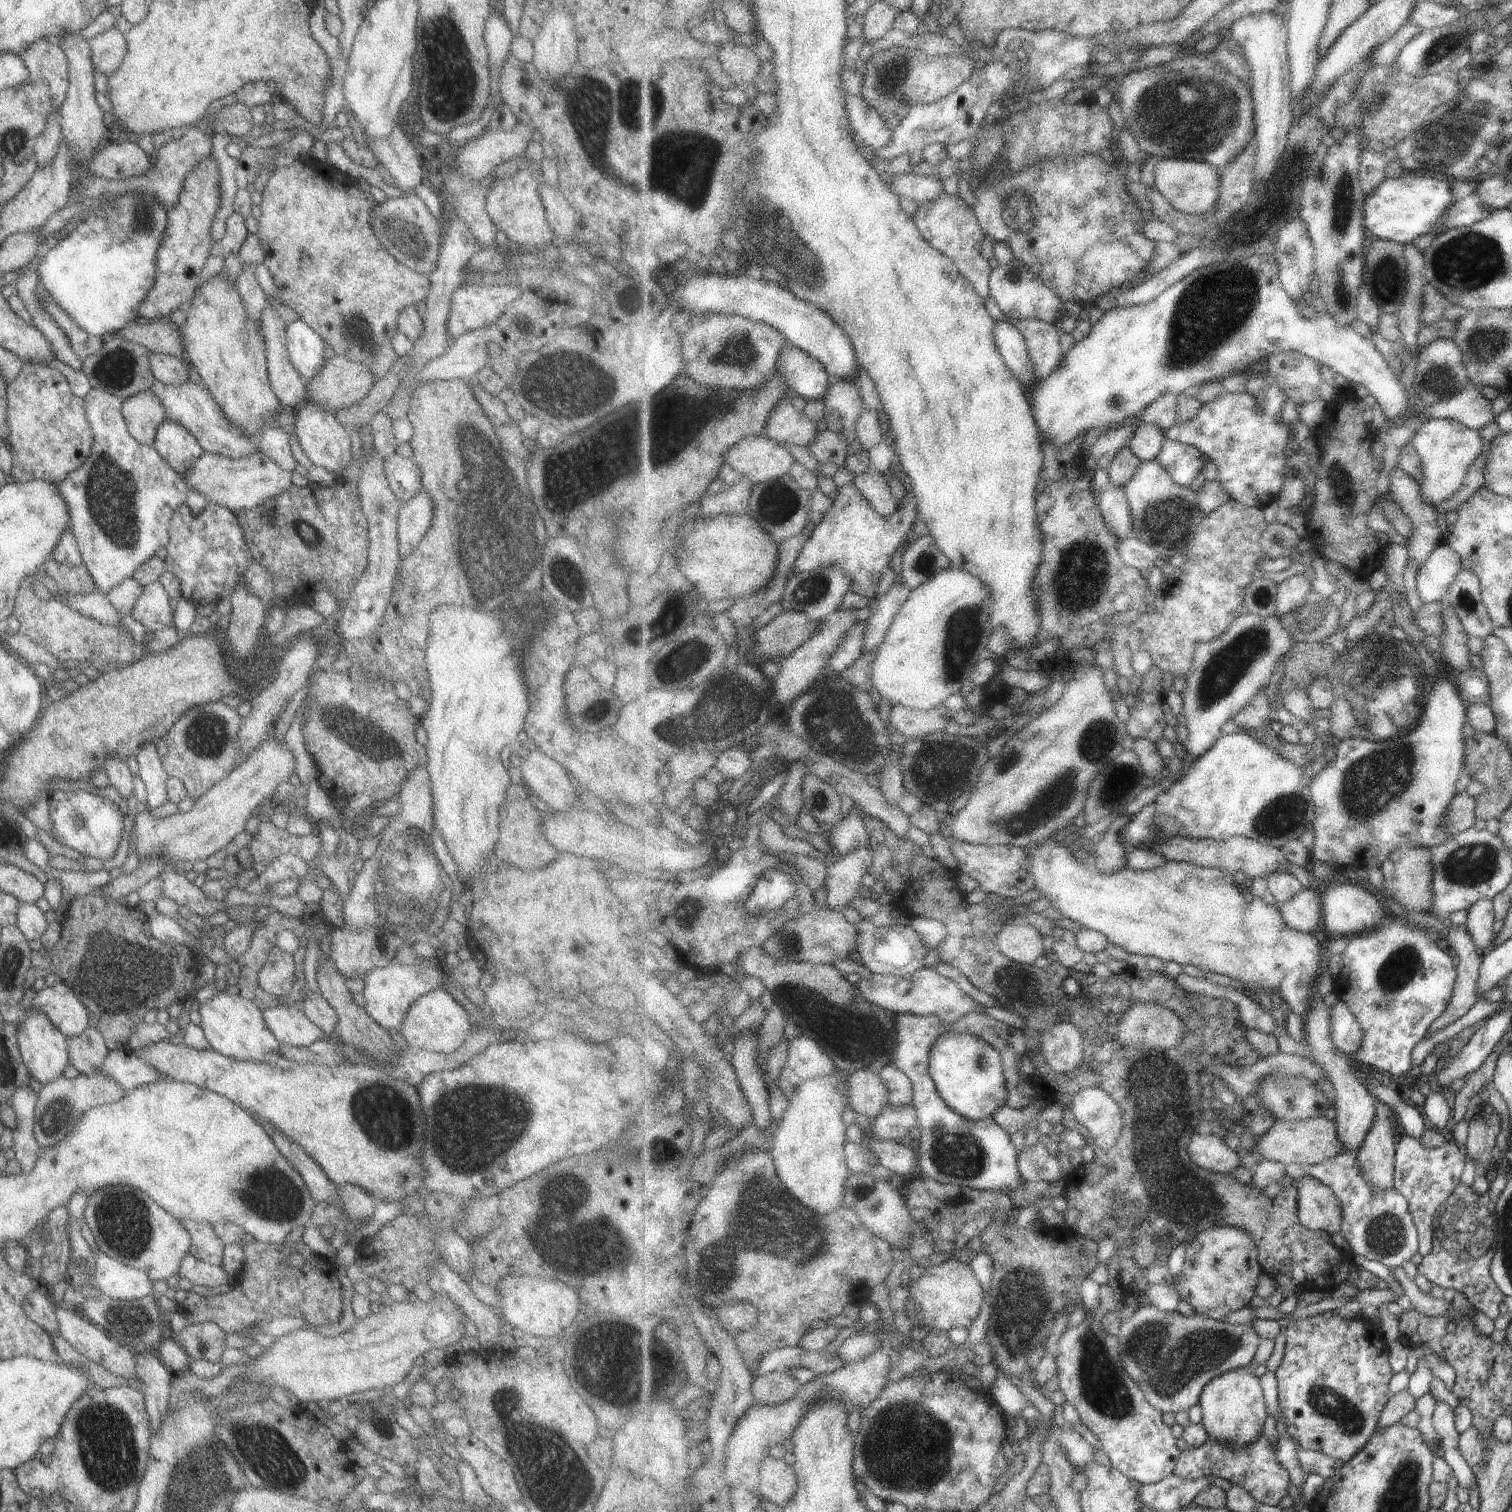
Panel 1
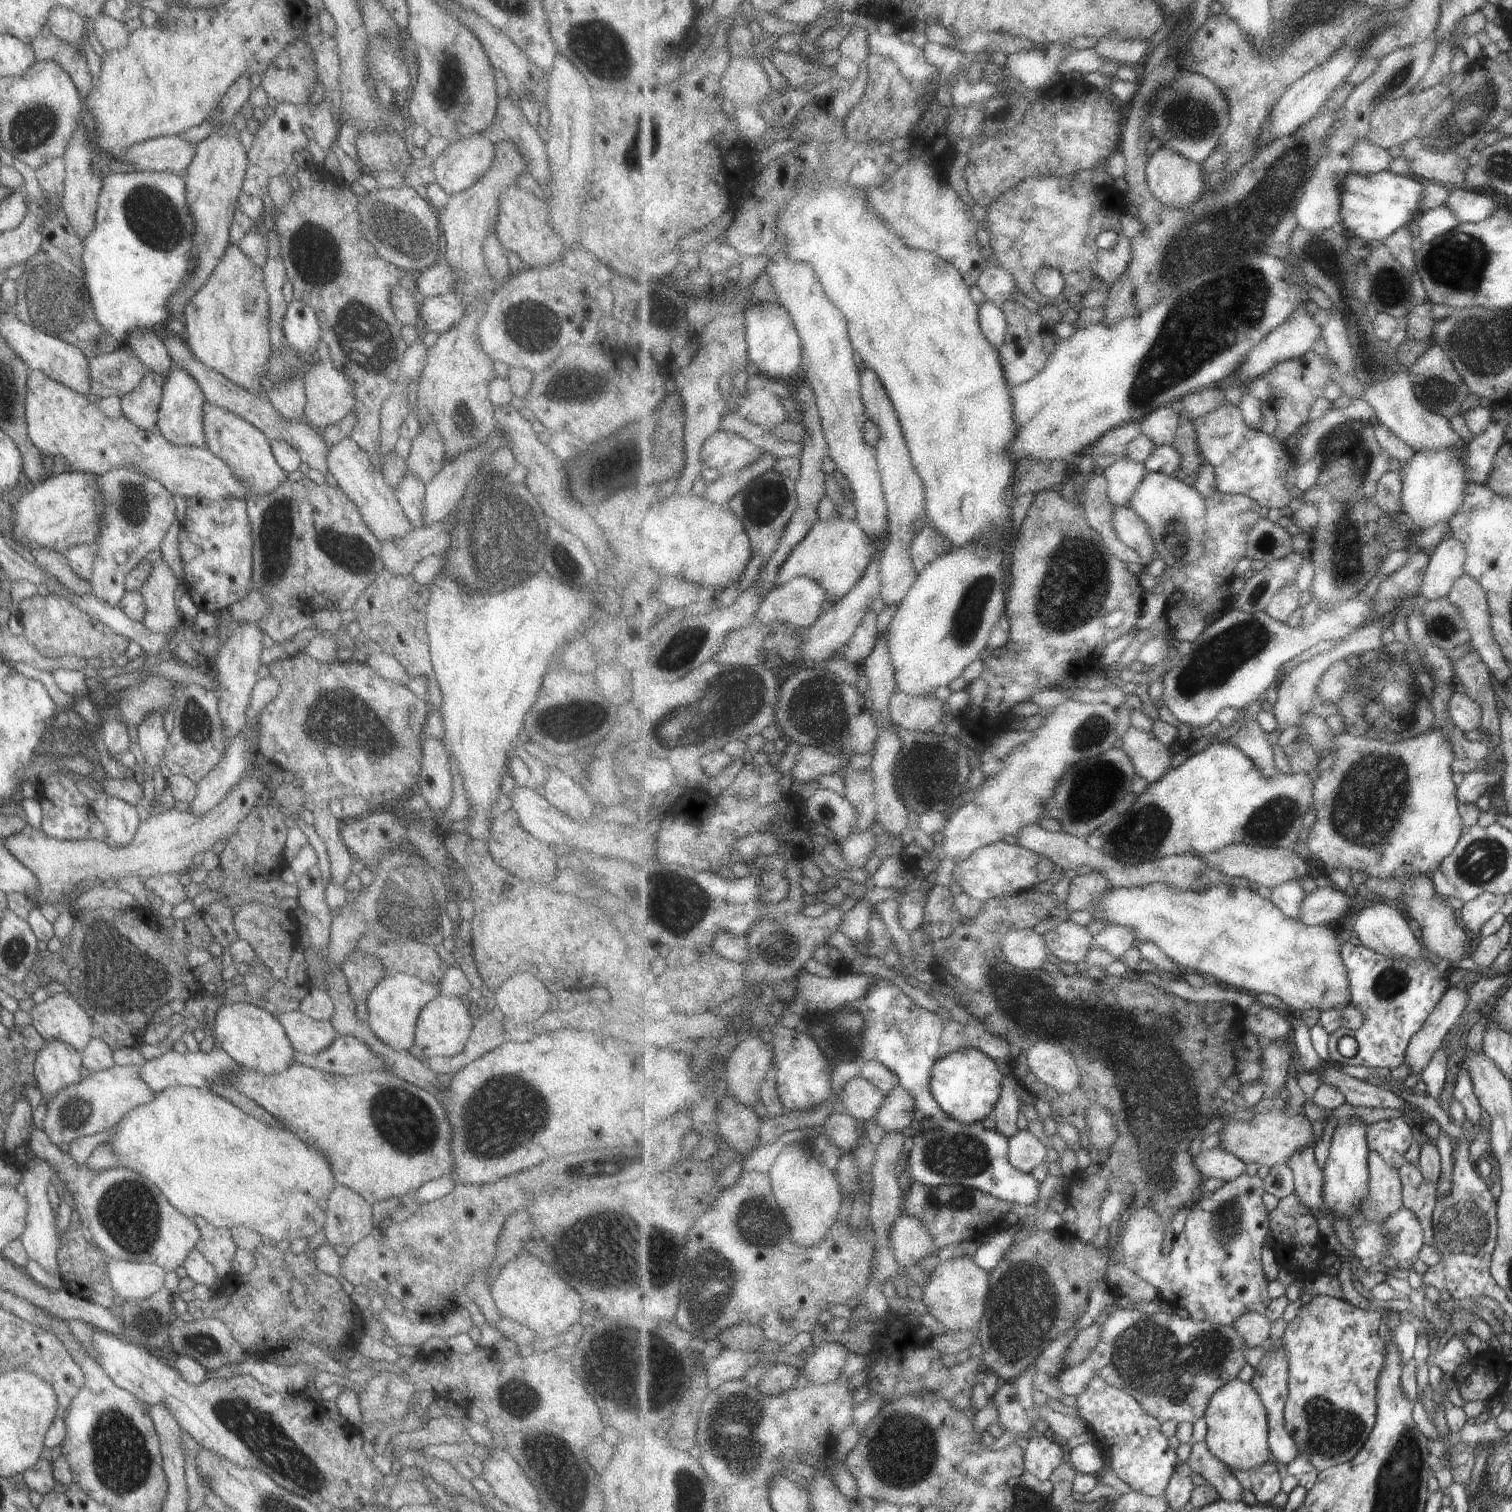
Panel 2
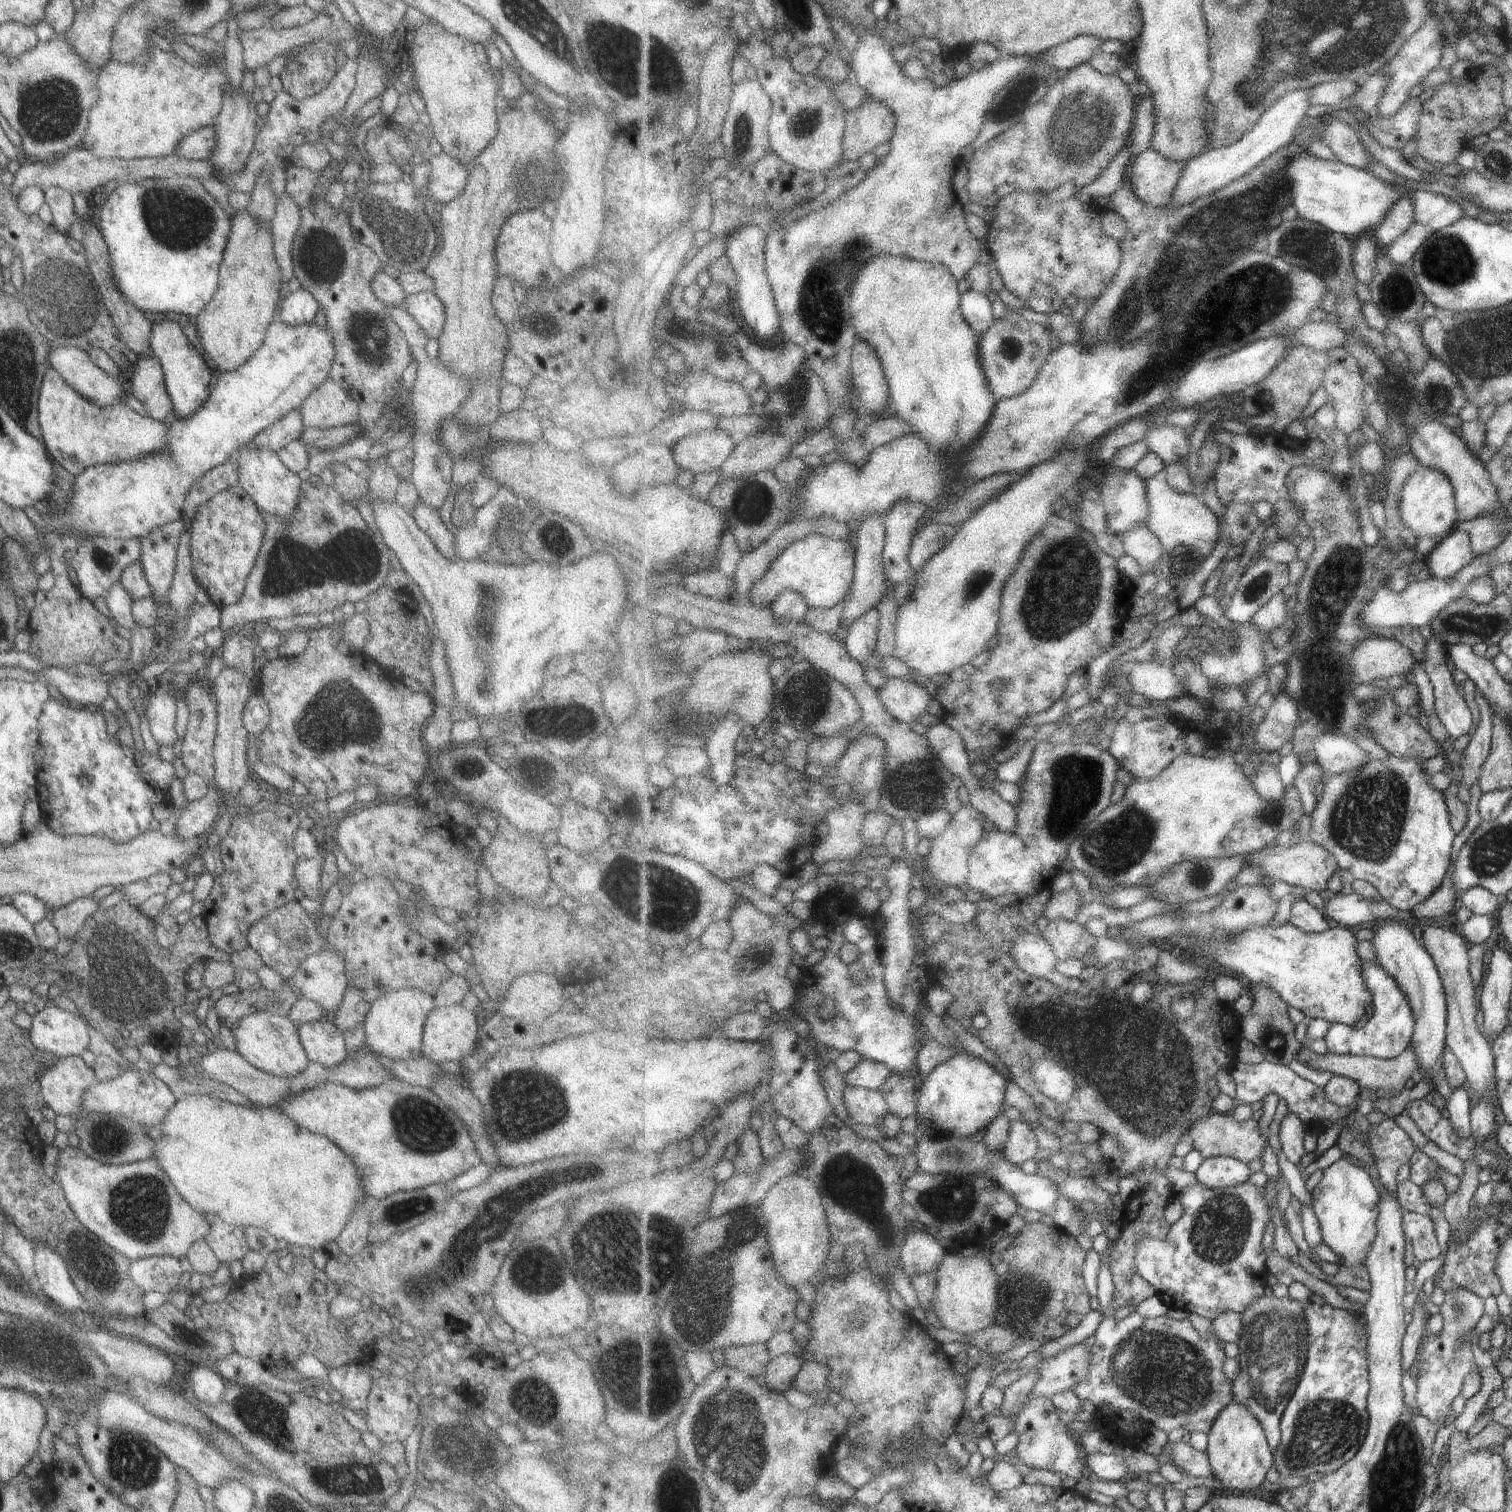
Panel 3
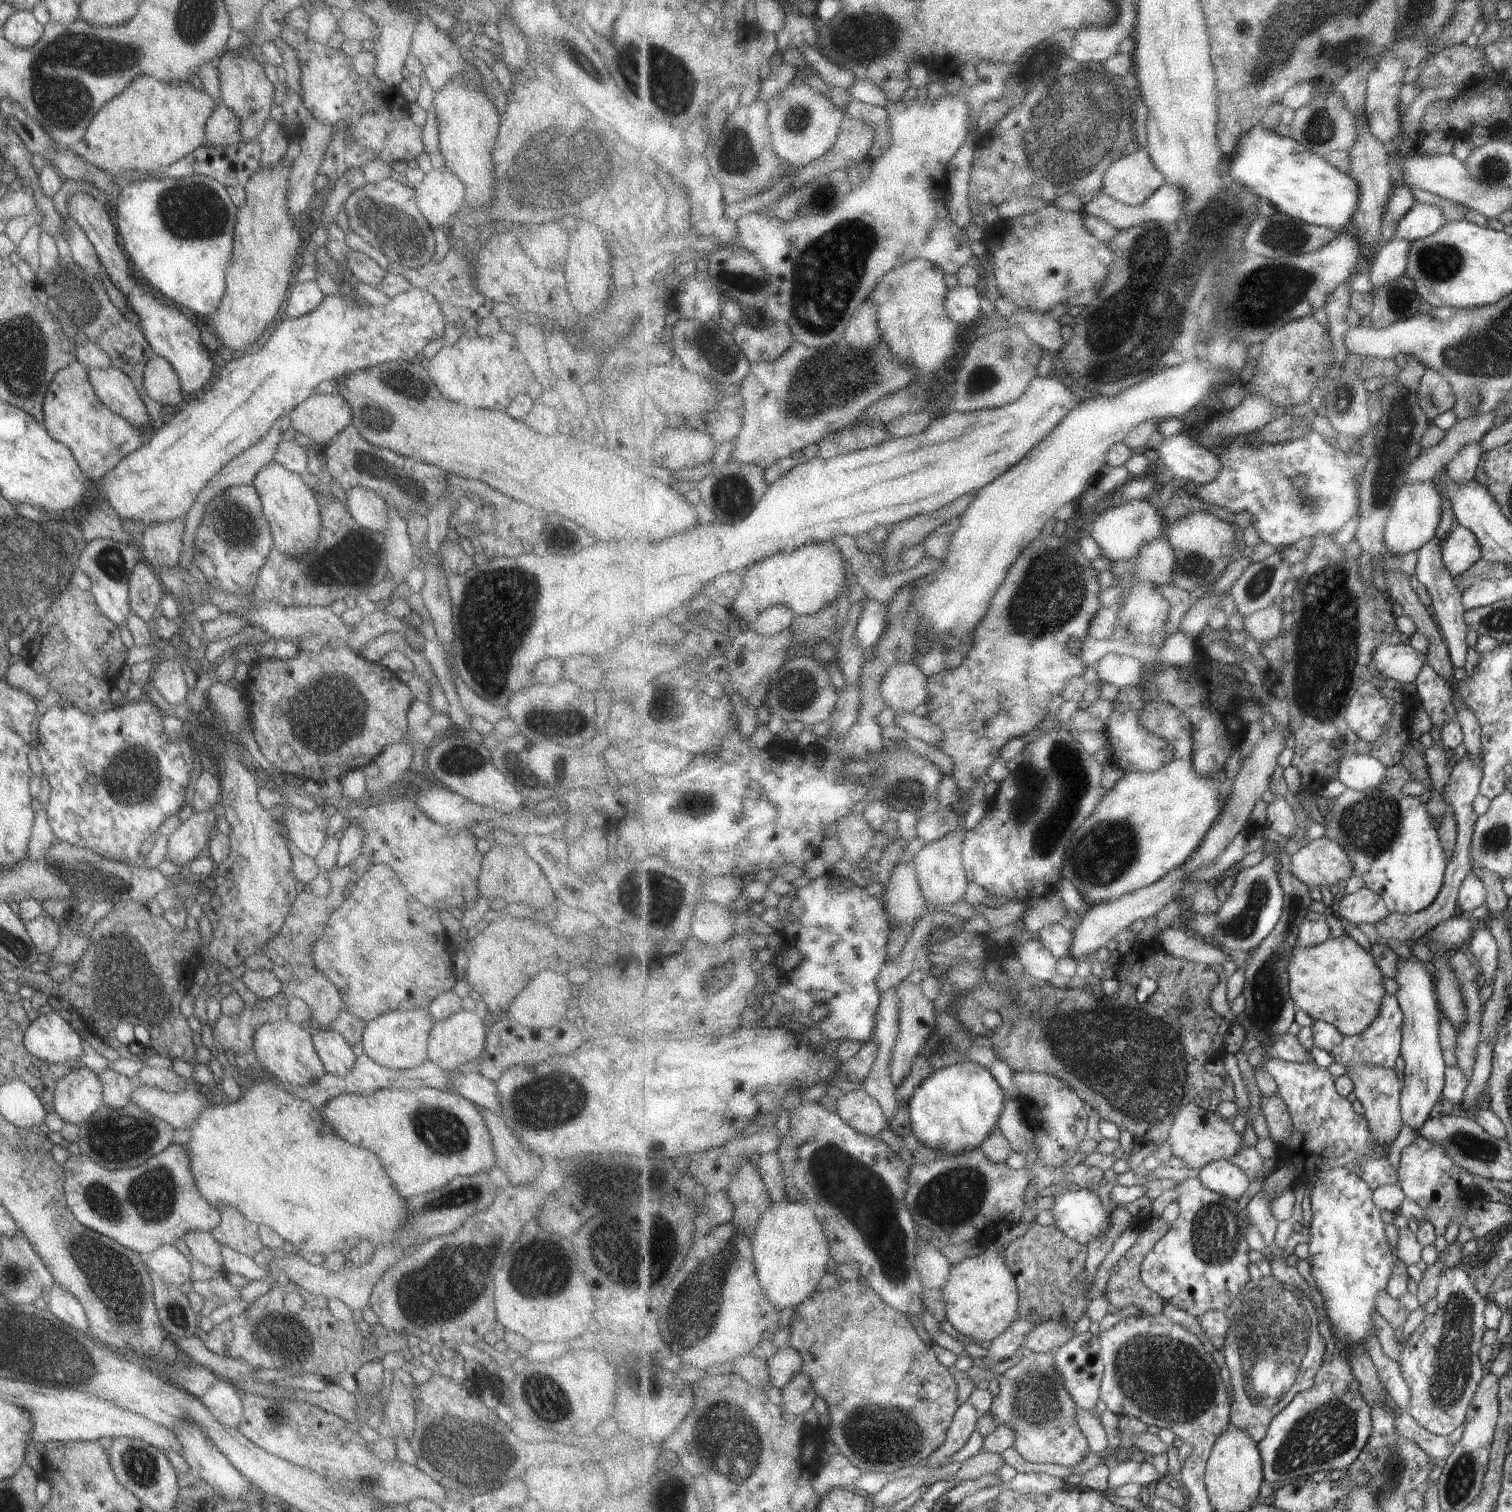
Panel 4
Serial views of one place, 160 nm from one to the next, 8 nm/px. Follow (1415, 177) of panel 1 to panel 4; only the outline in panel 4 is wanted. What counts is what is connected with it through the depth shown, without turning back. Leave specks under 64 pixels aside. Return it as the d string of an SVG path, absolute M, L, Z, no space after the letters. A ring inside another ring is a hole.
M1263 123L1257 124L1257 128L1251 128L1245 136L1241 136L1241 144L1237 144L1233 153L1227 155L1231 158L1228 179L1233 179L1243 184L1245 188L1249 188L1251 192L1255 192L1257 201L1268 202L1278 213L1285 213L1295 220L1335 229L1338 232L1348 228L1353 216L1356 215L1357 208L1360 207L1361 186L1353 174L1337 170L1321 154L1304 148L1295 138L1269 132Z

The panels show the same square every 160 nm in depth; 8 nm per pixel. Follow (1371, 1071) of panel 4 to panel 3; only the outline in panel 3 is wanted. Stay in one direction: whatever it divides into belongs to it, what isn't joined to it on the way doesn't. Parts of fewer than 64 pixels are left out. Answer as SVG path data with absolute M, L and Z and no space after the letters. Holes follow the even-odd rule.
M1303 1044L1299 1048L1297 1058L1303 1065L1315 1071L1327 1071L1333 1075L1345 1076L1357 1082L1362 1090L1373 1090L1380 1099L1397 1098L1405 1090L1405 1082L1411 1079L1413 1073L1416 1071L1421 1072L1421 1062L1419 1062L1417 1052L1413 1050L1413 1046L1409 1046L1403 1052L1403 1055L1400 1055L1397 1059L1383 1060L1369 1056L1355 1056L1353 1054L1345 1054L1343 1056L1341 1054L1333 1054L1330 1051L1325 1056L1319 1056L1319 1054L1315 1054L1311 1048L1307 1048Z

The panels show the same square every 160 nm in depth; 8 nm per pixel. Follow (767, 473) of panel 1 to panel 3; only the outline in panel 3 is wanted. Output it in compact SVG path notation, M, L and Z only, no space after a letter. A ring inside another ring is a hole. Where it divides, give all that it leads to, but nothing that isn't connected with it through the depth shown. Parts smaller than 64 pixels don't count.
M722 429L700 430L676 442L677 467L691 471L695 476L722 468L735 454L735 440Z

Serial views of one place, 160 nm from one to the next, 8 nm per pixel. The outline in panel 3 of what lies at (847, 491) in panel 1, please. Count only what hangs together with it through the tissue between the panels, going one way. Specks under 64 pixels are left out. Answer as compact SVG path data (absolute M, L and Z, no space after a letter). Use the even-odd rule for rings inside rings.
M811 534L796 541L773 562L769 572L753 586L749 600L757 606L772 606L791 588L801 592L809 605L816 610L836 608L852 591L855 572L856 548L847 540Z

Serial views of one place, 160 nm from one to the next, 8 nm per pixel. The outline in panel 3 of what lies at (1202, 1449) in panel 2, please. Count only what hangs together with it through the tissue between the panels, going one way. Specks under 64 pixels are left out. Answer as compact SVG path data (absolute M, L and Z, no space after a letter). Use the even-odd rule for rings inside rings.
M1186 1441L1168 1442L1165 1446L1165 1455L1170 1459L1169 1462L1187 1476L1211 1478L1215 1476L1213 1466L1210 1464L1209 1454L1195 1450Z

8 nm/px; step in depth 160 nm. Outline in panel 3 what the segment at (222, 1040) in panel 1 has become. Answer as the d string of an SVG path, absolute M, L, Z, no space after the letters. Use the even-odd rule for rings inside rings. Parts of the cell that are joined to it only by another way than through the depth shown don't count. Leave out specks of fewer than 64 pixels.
M252 1011L241 1016L229 1028L235 1042L235 1052L247 1064L273 1076L294 1076L307 1066L307 1058L295 1032L295 1023L286 1016L275 1015L268 1011Z

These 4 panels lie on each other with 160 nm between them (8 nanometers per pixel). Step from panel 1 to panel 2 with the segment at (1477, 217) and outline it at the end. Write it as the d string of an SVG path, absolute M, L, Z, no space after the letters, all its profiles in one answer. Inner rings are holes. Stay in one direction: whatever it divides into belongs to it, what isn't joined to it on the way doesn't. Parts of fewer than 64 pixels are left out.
M1447 204L1433 208L1418 218L1415 225L1419 229L1419 237L1416 242L1418 244L1432 242L1443 235L1443 232L1455 230L1459 224L1461 224L1459 216Z

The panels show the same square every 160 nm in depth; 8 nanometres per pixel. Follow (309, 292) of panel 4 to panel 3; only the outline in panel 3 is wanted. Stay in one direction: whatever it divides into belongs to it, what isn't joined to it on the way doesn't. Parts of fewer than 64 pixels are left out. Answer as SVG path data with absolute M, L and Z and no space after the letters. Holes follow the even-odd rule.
M299 287L284 298L277 318L287 326L311 324L317 307L318 304L313 300L313 296Z

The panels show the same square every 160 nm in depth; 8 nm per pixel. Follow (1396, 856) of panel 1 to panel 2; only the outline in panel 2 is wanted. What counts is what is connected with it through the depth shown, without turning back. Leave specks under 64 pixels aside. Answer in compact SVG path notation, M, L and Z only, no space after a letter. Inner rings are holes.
M1411 874L1405 880L1399 878L1368 878L1364 879L1365 889L1375 892L1381 896L1381 900L1400 900L1407 910L1407 914L1415 919L1422 929L1422 943L1429 952L1433 952L1440 959L1447 959L1449 962L1461 962L1471 957L1471 940L1469 934L1463 930L1461 924L1457 924L1455 910L1441 900L1438 891L1435 889L1431 876L1427 874Z

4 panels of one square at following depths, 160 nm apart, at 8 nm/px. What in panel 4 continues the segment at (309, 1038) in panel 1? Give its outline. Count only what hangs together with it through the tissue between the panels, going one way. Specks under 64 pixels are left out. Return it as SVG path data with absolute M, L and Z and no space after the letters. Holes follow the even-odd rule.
M308 1026L310 1040L325 1073L345 1076L355 1062L355 1054L343 1038L329 1028Z

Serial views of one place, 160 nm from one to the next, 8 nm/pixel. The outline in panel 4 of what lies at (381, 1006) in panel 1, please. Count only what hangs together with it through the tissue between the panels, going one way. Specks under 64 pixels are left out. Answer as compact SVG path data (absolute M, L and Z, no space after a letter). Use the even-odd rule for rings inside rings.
M391 1008L365 1023L361 1036L363 1053L381 1067L404 1070L426 1062L425 1044L433 1026L428 1008Z

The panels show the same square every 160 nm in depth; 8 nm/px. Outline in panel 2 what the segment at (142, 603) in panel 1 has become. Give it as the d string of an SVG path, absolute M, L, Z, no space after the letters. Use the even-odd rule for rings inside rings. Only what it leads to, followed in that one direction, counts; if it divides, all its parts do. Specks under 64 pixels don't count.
M163 560L152 566L149 577L138 590L145 608L140 622L151 633L170 635L179 627L182 617L175 606L176 579Z

